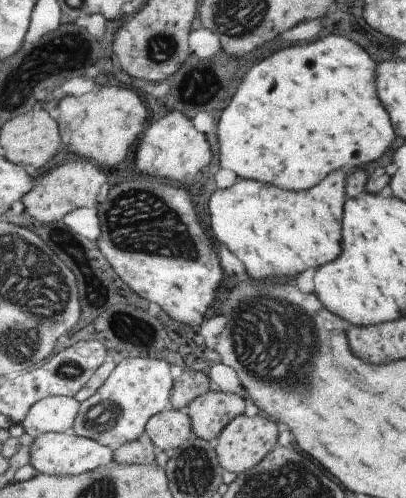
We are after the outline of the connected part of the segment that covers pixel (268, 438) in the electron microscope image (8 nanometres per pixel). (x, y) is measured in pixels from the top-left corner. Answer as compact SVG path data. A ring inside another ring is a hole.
M246 413L240 414L225 427L225 430L214 442L222 467L237 475L244 474L246 470L256 467L278 446L278 433L281 428L281 423L266 415L255 414L254 416L249 416Z

